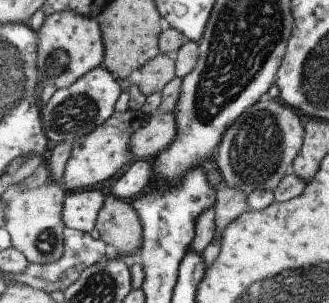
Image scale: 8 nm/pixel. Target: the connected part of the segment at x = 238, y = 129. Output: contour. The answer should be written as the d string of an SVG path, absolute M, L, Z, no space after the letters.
M262 97L246 107L220 139L215 168L220 171L221 184L232 189L240 187L246 196L256 189L274 189L288 174L301 147L303 122L302 116L278 99Z

